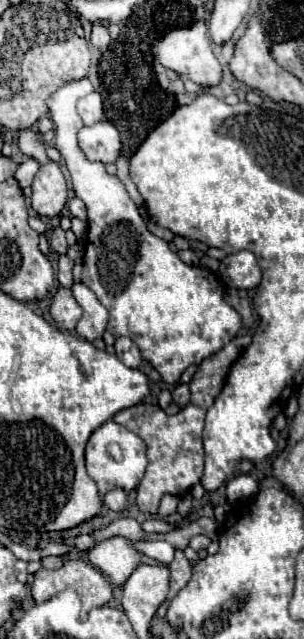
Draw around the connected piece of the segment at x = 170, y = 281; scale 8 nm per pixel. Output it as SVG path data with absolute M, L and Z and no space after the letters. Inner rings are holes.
M80 79L66 83L48 99L50 115L56 125L56 149L66 161L76 197L82 199L88 209L88 245L84 255L82 283L96 293L98 301L110 313L106 331L110 331L114 337L130 337L138 345L142 359L146 359L162 375L162 379L172 385L180 381L180 375L188 365L200 363L206 357L218 353L226 343L230 343L238 335L238 331L242 329L240 315L232 305L224 301L224 287L216 279L216 275L204 267L186 265L164 239L150 233L146 219L140 215L136 203L130 199L124 183L116 175L108 173L102 163L90 161L84 151L80 151L76 135L80 127L84 127L84 123L76 111L76 101L80 99L80 95L86 95L90 91L90 81Z

